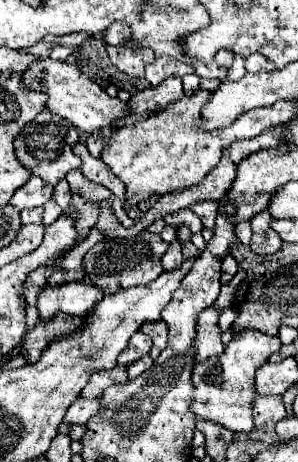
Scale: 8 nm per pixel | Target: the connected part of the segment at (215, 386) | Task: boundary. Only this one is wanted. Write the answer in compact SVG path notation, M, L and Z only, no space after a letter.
M242 330L222 352L222 356L210 358L206 362L200 362L194 366L192 372L192 384L196 388L192 412L198 418L218 422L232 432L248 432L254 426L252 418L252 402L256 398L254 388L254 376L260 366L268 362L272 354L280 350L282 342L278 336L264 334L260 330Z

